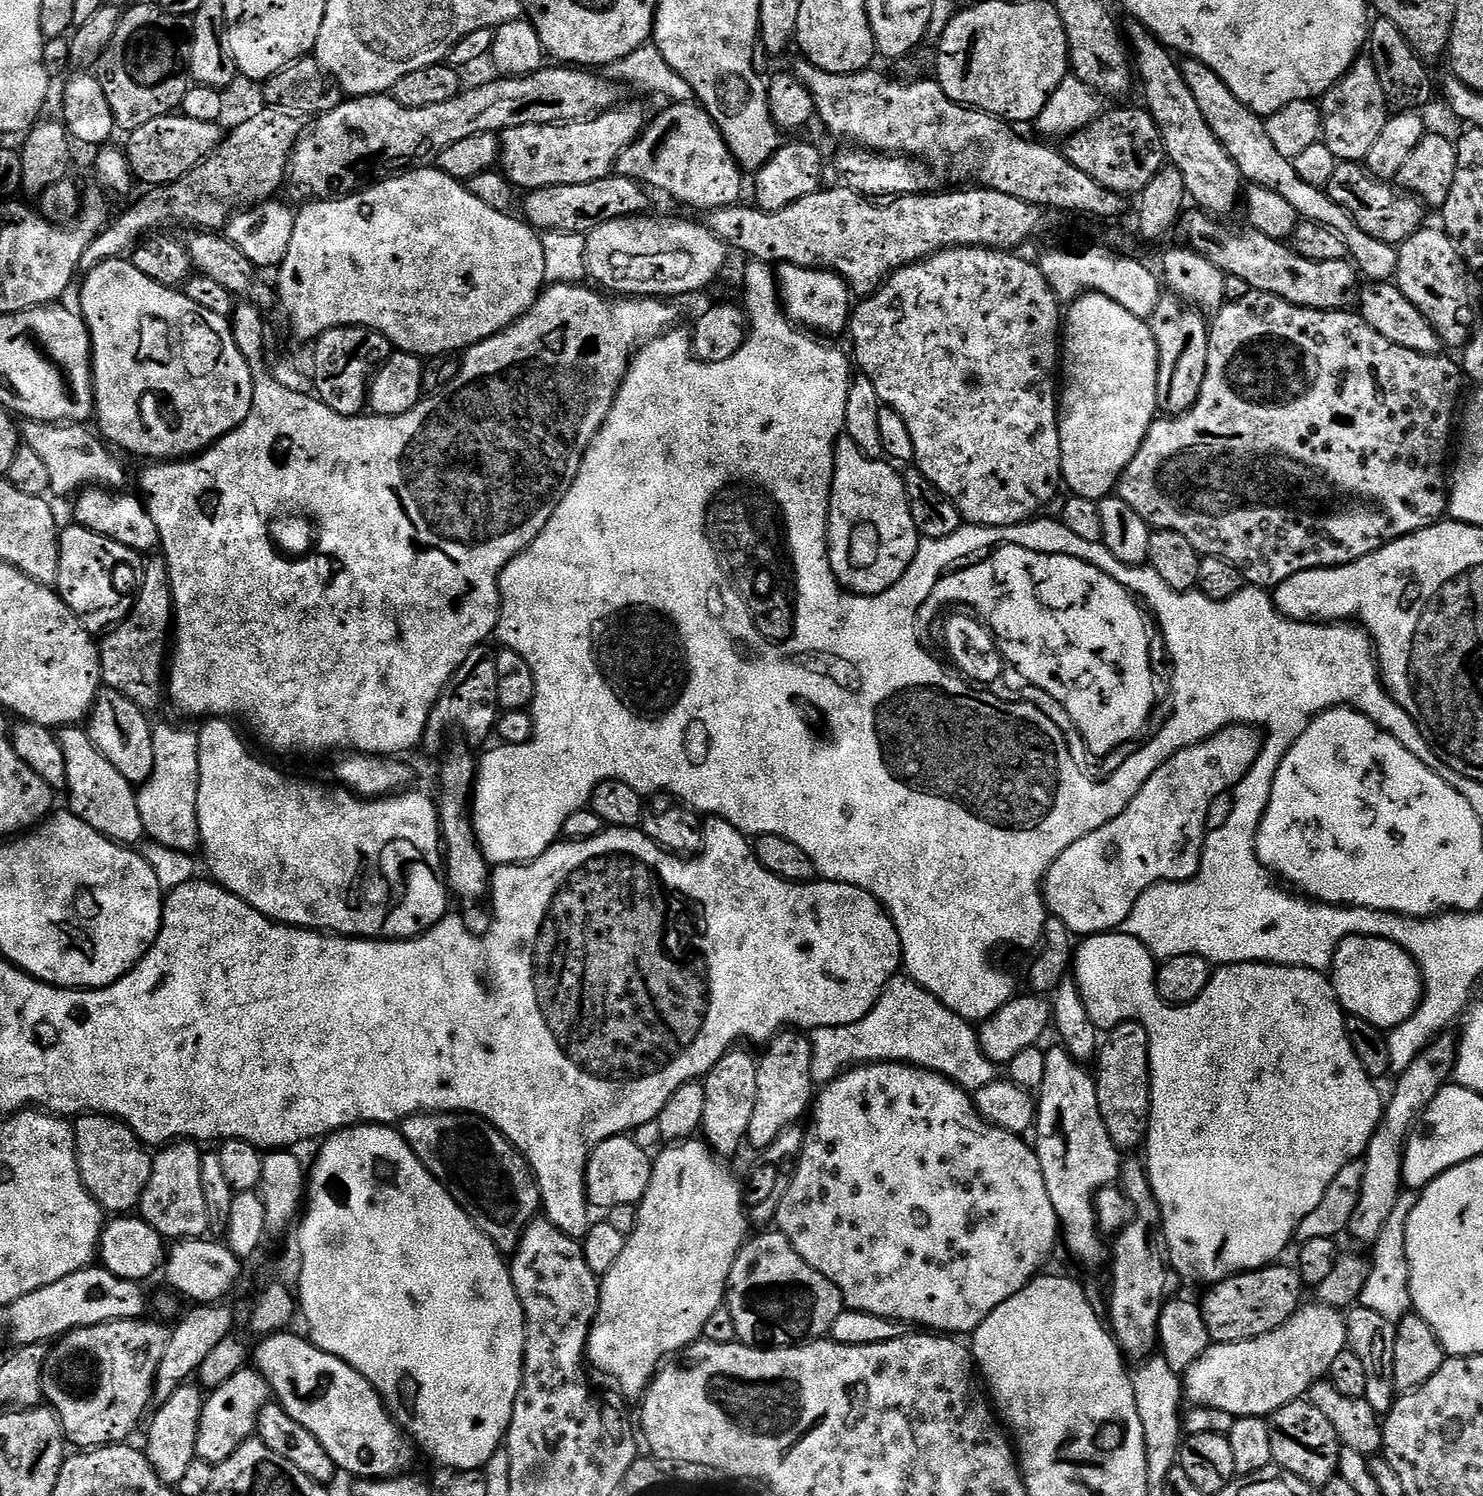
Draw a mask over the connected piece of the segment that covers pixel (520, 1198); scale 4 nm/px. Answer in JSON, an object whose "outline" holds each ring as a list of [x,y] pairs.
{"outline":[[[421,1114],[408,1116],[399,1125],[398,1131],[414,1154],[426,1166],[426,1170],[439,1184],[448,1189],[448,1193],[464,1207],[466,1214],[496,1243],[501,1253],[511,1254],[520,1244],[520,1239],[529,1224],[537,1219],[541,1211],[540,1188],[536,1185],[536,1176],[530,1165],[524,1161],[524,1155],[487,1120],[471,1114]]]}

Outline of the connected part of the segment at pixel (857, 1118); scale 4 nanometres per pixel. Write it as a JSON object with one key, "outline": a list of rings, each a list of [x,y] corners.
{"outline":[[[866,1064],[853,1068],[819,1089],[810,1112],[811,1120],[812,1125],[807,1125],[804,1134],[804,1148],[794,1164],[796,1173],[792,1176],[792,1185],[786,1188],[782,1202],[776,1207],[774,1224],[808,1265],[838,1286],[845,1309],[869,1312],[905,1326],[917,1324],[920,1330],[960,1338],[963,1332],[975,1332],[998,1306],[1002,1306],[1002,1302],[1006,1302],[1006,1298],[1014,1298],[1018,1290],[1041,1275],[1043,1268],[1040,1267],[1051,1258],[1056,1244],[1058,1248],[1060,1220],[1054,1202],[1050,1202],[1050,1194],[1046,1194],[1046,1178],[1042,1178],[1035,1147],[1017,1133],[988,1123],[976,1111],[973,1097],[937,1072],[927,1072],[925,1068],[914,1068],[911,1064]]]}

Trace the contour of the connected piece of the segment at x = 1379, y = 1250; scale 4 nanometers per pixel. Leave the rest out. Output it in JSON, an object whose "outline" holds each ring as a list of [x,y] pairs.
{"outline":[[[1401,1191],[1398,1206],[1394,1206],[1394,1211],[1390,1214],[1386,1226],[1382,1226],[1382,1234],[1376,1239],[1376,1243],[1371,1245],[1370,1278],[1366,1278],[1366,1286],[1358,1301],[1359,1307],[1374,1310],[1374,1314],[1382,1314],[1382,1318],[1393,1322],[1399,1322],[1413,1311],[1410,1294],[1410,1266],[1406,1258],[1406,1222],[1414,1210],[1417,1199],[1415,1191]]]}

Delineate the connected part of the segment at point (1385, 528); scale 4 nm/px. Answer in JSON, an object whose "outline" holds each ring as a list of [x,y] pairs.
{"outline":[[[1253,291],[1246,294],[1246,298],[1227,301],[1224,307],[1211,317],[1208,333],[1206,378],[1202,378],[1198,402],[1194,402],[1194,406],[1189,412],[1171,418],[1158,418],[1152,423],[1138,454],[1134,454],[1130,466],[1126,466],[1126,470],[1120,475],[1118,494],[1133,510],[1138,510],[1138,514],[1142,514],[1142,518],[1147,522],[1149,528],[1153,530],[1161,528],[1182,534],[1182,538],[1186,538],[1186,542],[1190,542],[1190,546],[1194,546],[1194,550],[1200,553],[1201,557],[1217,556],[1222,558],[1237,568],[1244,575],[1244,579],[1249,585],[1265,590],[1274,590],[1282,582],[1286,582],[1286,578],[1294,578],[1294,574],[1298,574],[1302,570],[1337,568],[1343,564],[1354,562],[1371,552],[1377,552],[1382,546],[1386,546],[1398,538],[1409,536],[1411,532],[1430,527],[1431,524],[1437,523],[1447,513],[1449,489],[1446,487],[1444,459],[1448,456],[1448,439],[1452,436],[1452,415],[1456,412],[1456,403],[1460,400],[1460,391],[1463,390],[1464,384],[1466,385],[1466,377],[1457,361],[1455,364],[1454,361],[1447,360],[1444,354],[1427,356],[1421,352],[1410,350],[1406,346],[1398,346],[1394,342],[1390,342],[1390,338],[1382,338],[1382,334],[1378,334],[1378,330],[1374,330],[1369,324],[1364,323],[1364,317],[1360,315],[1359,311],[1323,312],[1321,308],[1303,308],[1297,304],[1286,302],[1274,294]]]}

